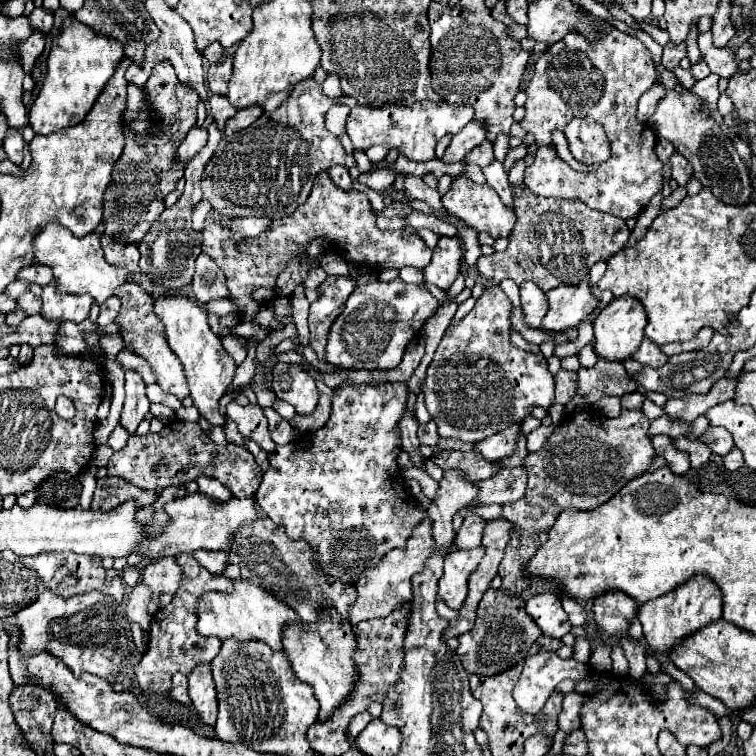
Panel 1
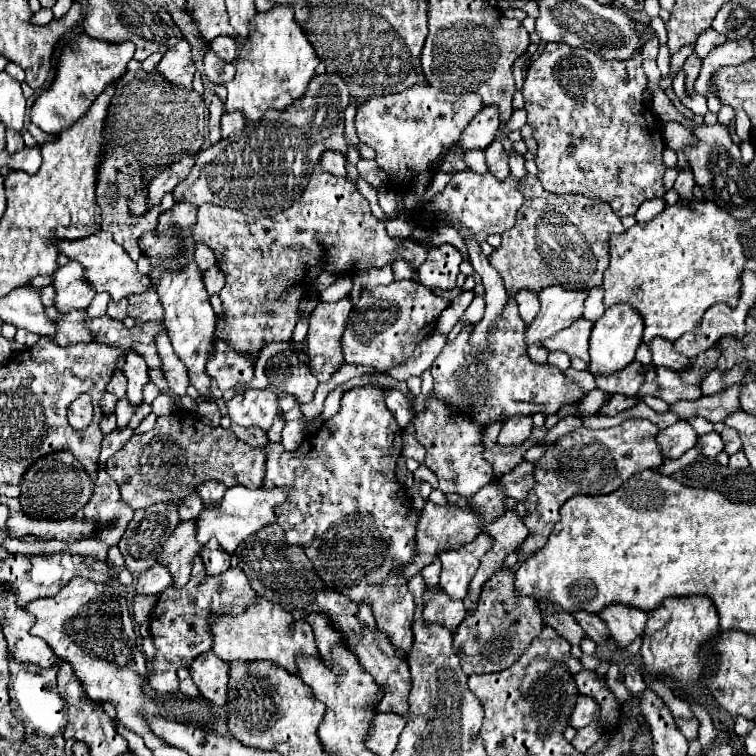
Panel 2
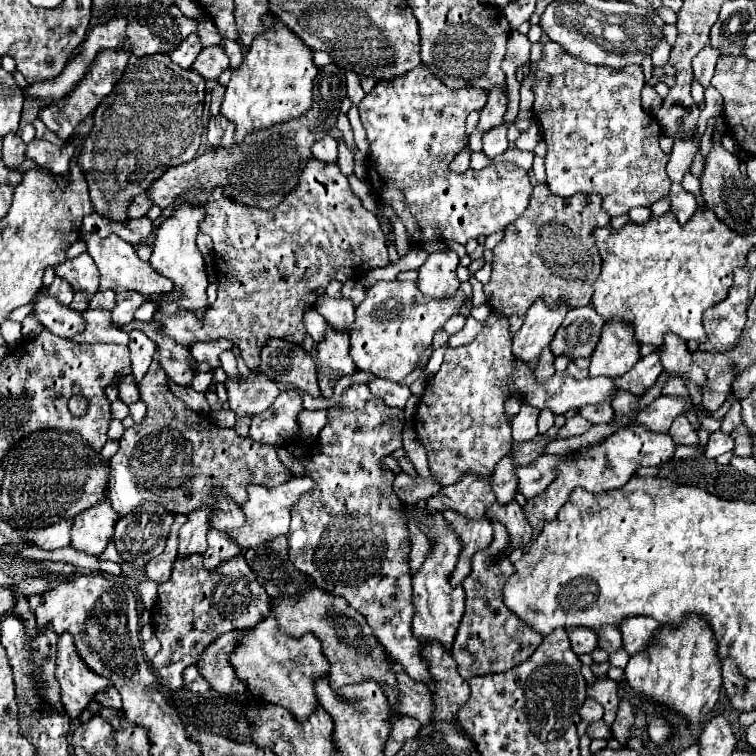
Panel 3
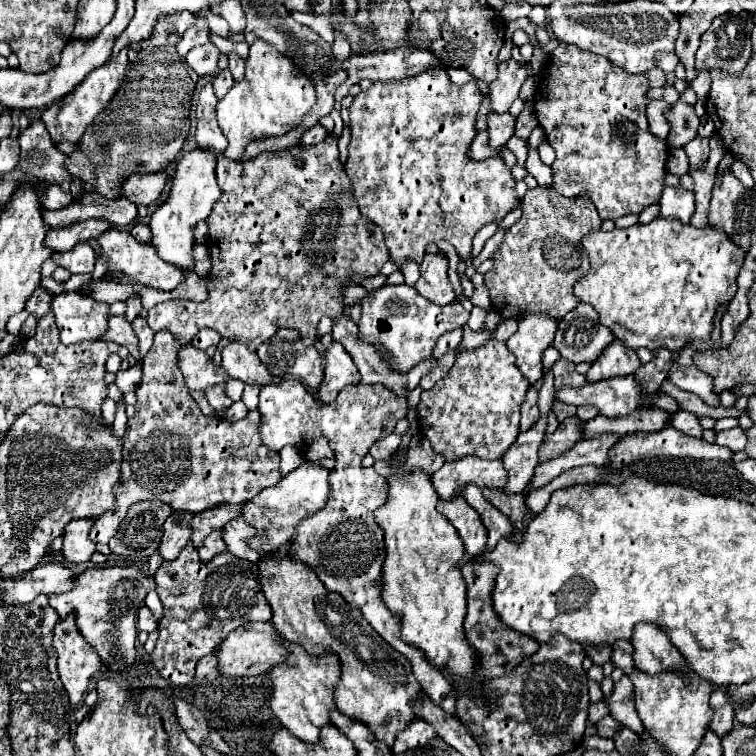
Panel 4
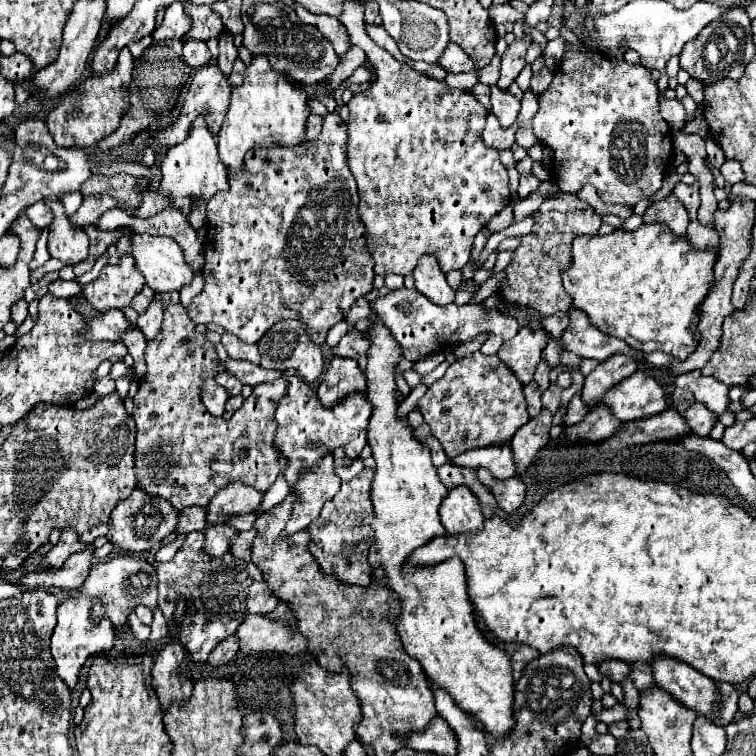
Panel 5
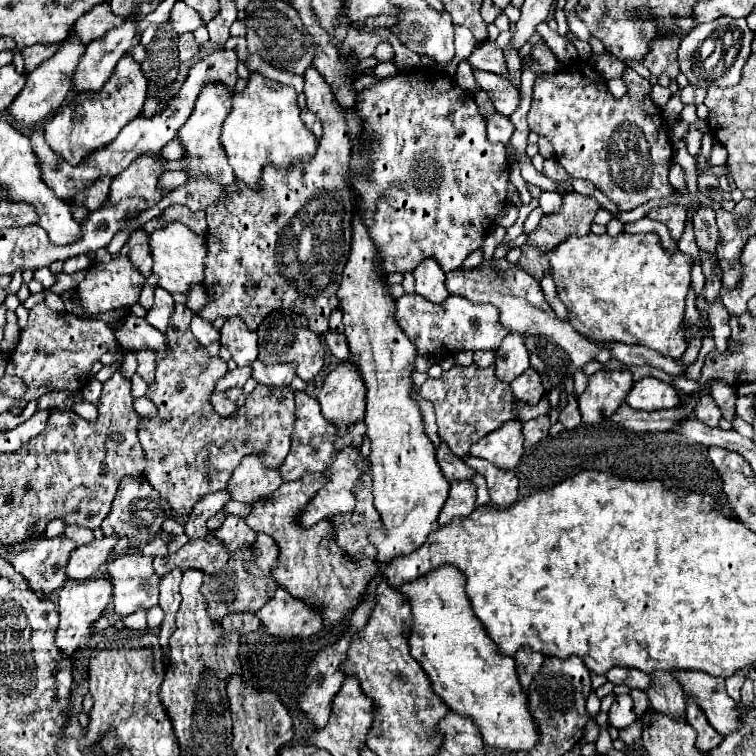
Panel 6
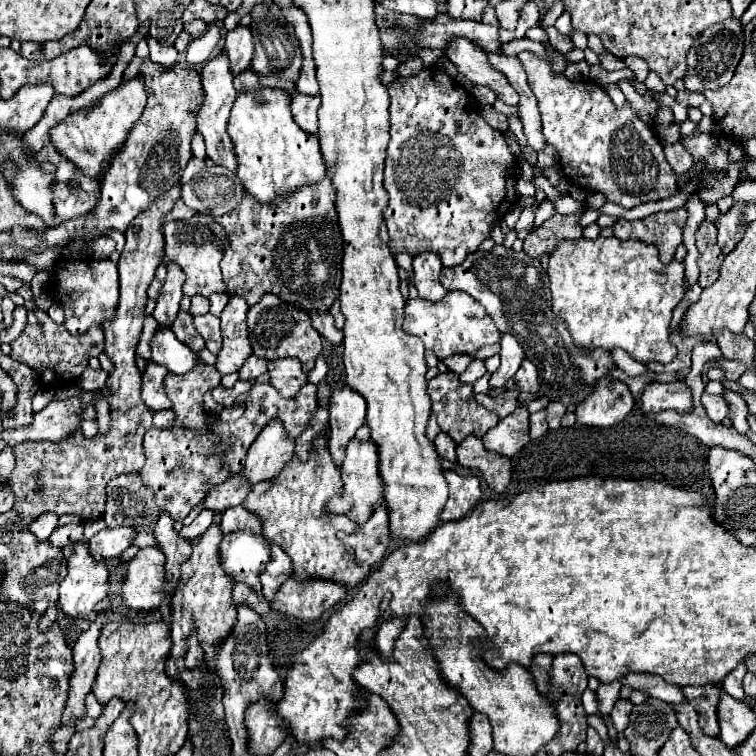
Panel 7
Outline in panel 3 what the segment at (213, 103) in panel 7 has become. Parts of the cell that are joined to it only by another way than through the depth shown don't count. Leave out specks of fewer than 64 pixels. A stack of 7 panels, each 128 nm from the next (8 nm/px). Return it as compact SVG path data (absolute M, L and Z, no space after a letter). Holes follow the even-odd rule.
M182 200L168 218L164 218L160 222L160 226L154 230L156 238L154 238L154 250L150 256L152 266L164 274L166 278L170 278L174 282L174 290L180 290L184 294L182 300L172 302L172 304L162 304L160 310L174 314L180 308L192 310L198 316L202 316L202 312L206 310L208 302L206 302L206 286L208 286L208 278L206 278L206 268L204 268L204 258L200 256L200 250L196 248L196 234L200 232L200 220L204 220L204 206L202 204L192 204L188 200Z

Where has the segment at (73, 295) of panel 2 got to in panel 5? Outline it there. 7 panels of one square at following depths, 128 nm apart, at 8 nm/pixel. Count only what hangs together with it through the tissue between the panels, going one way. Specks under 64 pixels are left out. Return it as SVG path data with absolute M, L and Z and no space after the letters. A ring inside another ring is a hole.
M44 200L44 202L48 202L48 208L52 208L54 214L48 236L50 256L60 258L70 266L82 262L88 256L88 244L90 244L88 234L84 232L84 228L76 228L70 224L70 218L64 214L62 202L56 200Z

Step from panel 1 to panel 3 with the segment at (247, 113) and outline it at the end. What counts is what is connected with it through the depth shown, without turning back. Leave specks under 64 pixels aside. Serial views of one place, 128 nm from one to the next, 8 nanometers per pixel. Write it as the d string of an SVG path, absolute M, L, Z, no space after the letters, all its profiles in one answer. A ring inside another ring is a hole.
M208 116L206 140L212 148L230 148L234 144L232 134L234 134L234 124L228 122L224 116Z

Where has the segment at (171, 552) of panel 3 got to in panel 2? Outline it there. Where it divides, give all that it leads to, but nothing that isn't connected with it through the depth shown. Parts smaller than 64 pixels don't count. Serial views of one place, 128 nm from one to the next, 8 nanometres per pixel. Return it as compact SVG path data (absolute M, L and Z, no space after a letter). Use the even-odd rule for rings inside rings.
M192 492L192 494L188 496L188 500L184 502L184 506L178 508L180 520L192 520L192 518L196 518L196 516L200 514L200 508L204 508L202 500L200 500L200 496L198 496L196 492ZM154 564L144 574L138 576L136 592L138 594L148 594L148 596L150 594L160 594L170 584L172 584L172 574L168 572L168 568L164 568L164 564Z

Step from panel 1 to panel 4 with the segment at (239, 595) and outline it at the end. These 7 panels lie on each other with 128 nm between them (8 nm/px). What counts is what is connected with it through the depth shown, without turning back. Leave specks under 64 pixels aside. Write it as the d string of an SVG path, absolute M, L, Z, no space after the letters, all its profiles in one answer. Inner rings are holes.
M288 642L286 646L290 650L290 656L282 664L270 668L274 686L270 706L288 732L304 742L316 744L316 740L320 740L320 728L330 724L328 714L336 710L334 690L340 682L340 660L336 654L326 654L322 658L310 656L300 644Z

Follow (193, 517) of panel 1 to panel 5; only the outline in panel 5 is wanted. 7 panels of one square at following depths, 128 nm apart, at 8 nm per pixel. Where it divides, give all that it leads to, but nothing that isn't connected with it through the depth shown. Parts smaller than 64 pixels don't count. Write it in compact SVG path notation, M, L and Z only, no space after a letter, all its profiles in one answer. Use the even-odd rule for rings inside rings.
M328 454L324 456L316 472L308 472L298 480L294 488L294 492L298 494L298 504L294 504L292 516L282 534L290 536L294 532L308 528L308 524L318 518L324 502L336 496L336 492L340 490L340 484L342 480L334 472L334 456ZM244 514L244 516L232 516L232 520L226 520L228 526L234 526L236 530L250 530L254 524L256 516L252 514Z

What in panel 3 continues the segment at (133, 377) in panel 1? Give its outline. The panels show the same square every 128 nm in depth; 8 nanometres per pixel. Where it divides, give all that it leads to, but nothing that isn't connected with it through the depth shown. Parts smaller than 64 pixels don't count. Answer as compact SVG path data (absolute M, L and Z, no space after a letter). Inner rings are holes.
M132 330L128 348L130 348L130 358L132 358L132 376L136 378L136 382L140 382L140 378L146 374L146 370L152 362L156 344L152 344L152 340L148 336L144 336L144 332Z

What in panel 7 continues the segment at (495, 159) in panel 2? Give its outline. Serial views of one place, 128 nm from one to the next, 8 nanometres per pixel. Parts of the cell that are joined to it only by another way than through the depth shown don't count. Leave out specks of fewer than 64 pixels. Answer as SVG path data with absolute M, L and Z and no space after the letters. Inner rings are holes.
M454 38L448 48L446 48L446 58L456 64L458 72L468 78L472 84L486 84L490 86L496 96L510 104L516 106L518 98L516 90L512 88L512 84L508 84L508 80L504 80L504 74L496 68L492 68L492 64L488 64L488 54L482 48L476 48L476 44L472 44L472 40L464 40L464 38Z

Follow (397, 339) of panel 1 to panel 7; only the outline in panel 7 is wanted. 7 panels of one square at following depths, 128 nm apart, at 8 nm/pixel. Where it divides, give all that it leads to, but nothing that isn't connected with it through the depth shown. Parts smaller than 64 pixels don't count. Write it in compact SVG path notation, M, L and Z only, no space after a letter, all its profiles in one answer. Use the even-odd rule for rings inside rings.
M448 292L438 302L428 302L422 298L408 300L404 308L404 330L418 336L440 360L454 354L474 354L482 346L496 344L500 340L500 332L492 324L492 318L484 312L484 306L476 304L476 300L464 292Z

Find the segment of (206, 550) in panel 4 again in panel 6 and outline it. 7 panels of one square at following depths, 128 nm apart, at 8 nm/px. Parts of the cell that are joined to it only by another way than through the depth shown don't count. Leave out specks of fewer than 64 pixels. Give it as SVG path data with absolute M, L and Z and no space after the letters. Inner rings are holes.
M228 514L224 524L218 528L216 538L220 538L230 550L242 548L242 546L250 546L256 540L256 532L252 528L248 528L248 524L244 522L244 518Z

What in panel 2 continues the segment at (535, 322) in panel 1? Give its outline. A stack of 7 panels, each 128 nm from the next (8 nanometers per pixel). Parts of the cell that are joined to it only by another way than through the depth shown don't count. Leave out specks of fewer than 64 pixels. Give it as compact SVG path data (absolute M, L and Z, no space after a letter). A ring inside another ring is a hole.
M520 292L516 296L516 302L518 302L518 312L520 312L520 318L524 320L524 324L530 324L538 310L540 310L540 302L538 302L538 296L534 292Z

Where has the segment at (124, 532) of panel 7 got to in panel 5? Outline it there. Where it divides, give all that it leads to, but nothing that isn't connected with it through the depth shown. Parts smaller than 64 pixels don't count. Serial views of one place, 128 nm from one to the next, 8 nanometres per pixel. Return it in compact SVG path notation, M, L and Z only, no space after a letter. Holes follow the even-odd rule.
M86 546L86 550L72 554L60 570L46 568L38 572L30 572L28 576L22 576L18 584L24 590L36 590L36 588L80 588L84 580L88 578L88 572L94 562L94 546Z

